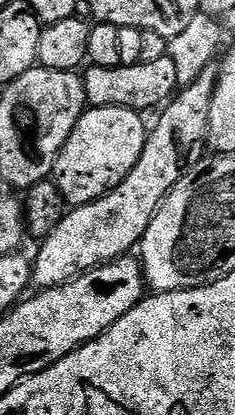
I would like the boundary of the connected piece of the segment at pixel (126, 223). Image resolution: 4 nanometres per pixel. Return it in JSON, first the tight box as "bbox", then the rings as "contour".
{"bbox":[32,68,219,290],"contour":[[[211,68],[205,70],[196,78],[192,85],[185,87],[161,111],[158,123],[153,123],[152,129],[147,133],[144,152],[140,160],[136,160],[136,168],[128,172],[128,176],[116,189],[110,190],[103,198],[98,198],[94,202],[89,202],[83,206],[75,206],[56,224],[56,228],[47,238],[41,239],[38,255],[32,258],[32,282],[35,287],[43,290],[51,290],[57,286],[71,282],[74,278],[86,274],[89,270],[94,270],[97,266],[108,264],[112,260],[129,255],[130,250],[141,243],[144,232],[148,232],[148,224],[156,216],[160,204],[168,196],[168,192],[175,186],[184,173],[182,161],[197,148],[201,142],[207,141],[210,133],[210,105],[214,99],[214,89],[218,87],[219,71]]]}

